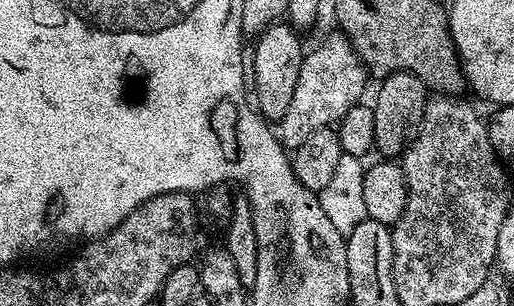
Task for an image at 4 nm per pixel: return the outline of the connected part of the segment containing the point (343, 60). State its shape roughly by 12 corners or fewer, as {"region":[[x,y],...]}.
{"region":[[339,31],[305,56],[278,123],[289,151],[335,126],[370,74]]}

